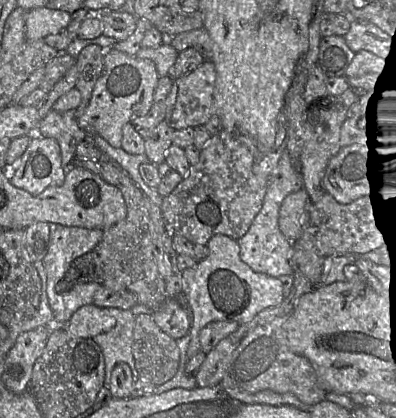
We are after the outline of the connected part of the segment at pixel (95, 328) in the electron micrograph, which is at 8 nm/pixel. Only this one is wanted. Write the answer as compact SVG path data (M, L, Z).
M93 304L80 307L73 313L64 329L76 338L93 338L109 332L115 325L115 319L104 314L103 308Z

